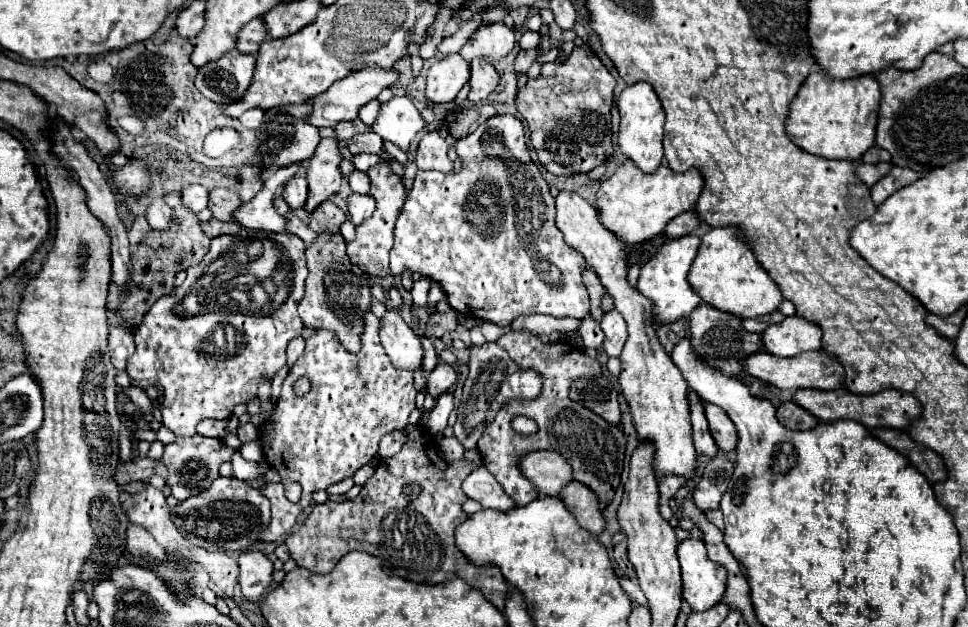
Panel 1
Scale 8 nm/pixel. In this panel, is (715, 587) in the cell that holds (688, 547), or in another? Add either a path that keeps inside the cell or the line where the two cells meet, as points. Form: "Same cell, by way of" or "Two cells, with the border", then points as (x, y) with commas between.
Same cell, by way of (698, 568)

